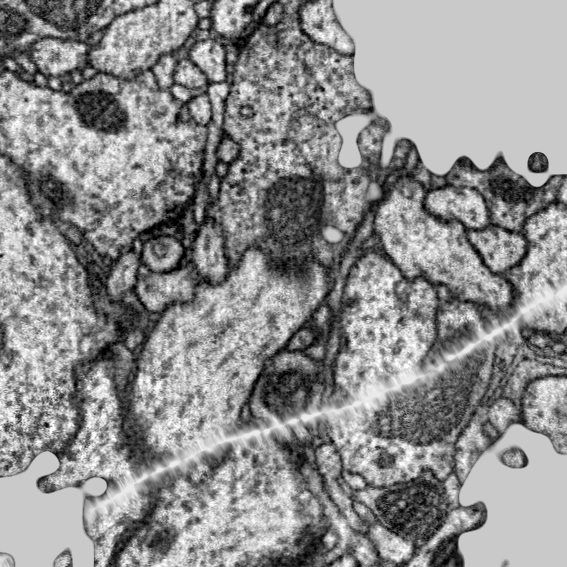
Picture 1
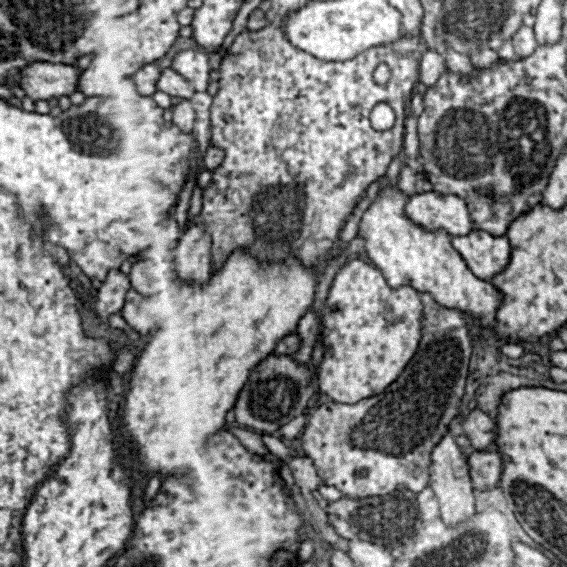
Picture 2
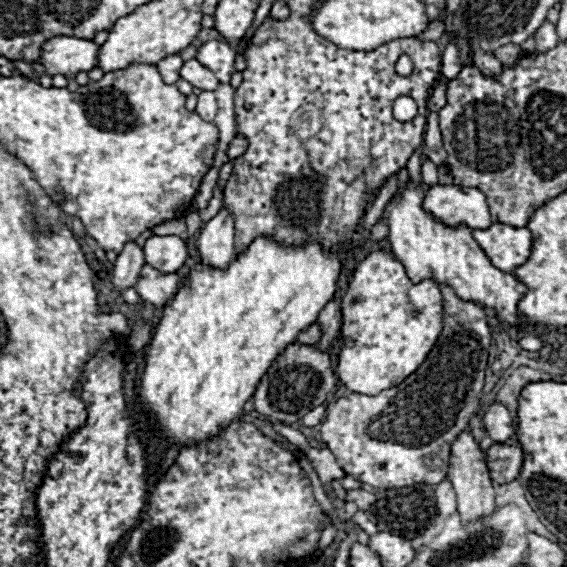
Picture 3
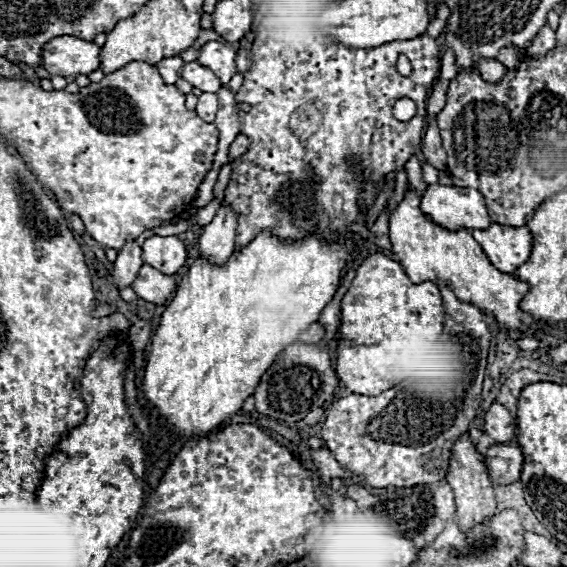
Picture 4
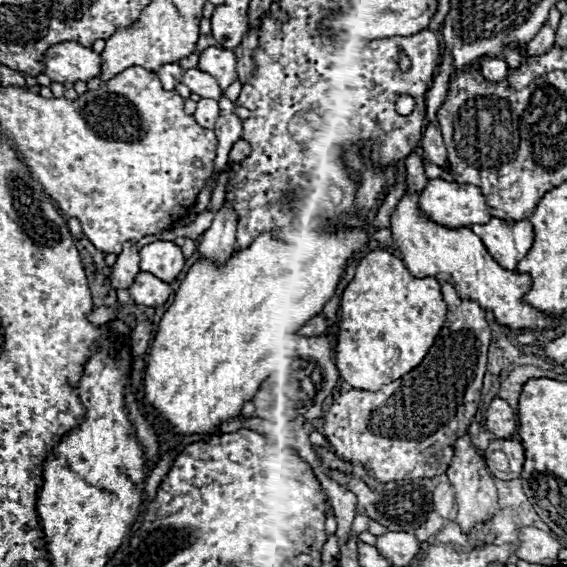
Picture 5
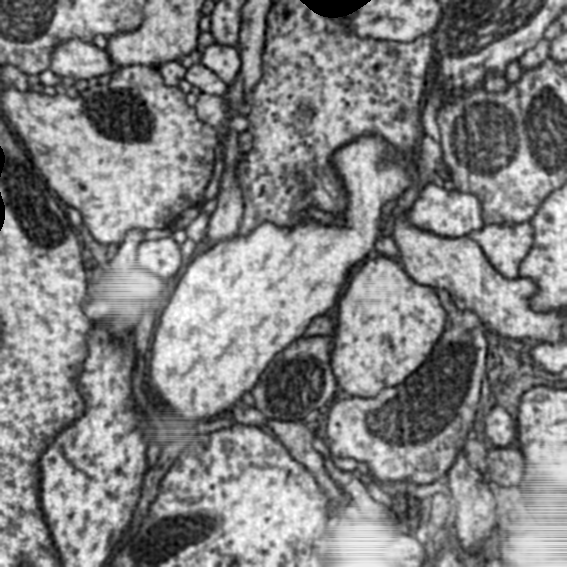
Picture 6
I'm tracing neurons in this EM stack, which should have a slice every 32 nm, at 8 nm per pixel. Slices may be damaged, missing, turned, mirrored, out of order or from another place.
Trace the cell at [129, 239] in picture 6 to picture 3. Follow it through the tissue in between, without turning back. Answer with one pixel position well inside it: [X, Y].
[127, 269]

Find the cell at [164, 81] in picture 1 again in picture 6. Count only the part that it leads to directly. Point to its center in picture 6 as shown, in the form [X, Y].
[173, 73]

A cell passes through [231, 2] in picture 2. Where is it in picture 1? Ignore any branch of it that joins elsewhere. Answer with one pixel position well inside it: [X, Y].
[233, 12]

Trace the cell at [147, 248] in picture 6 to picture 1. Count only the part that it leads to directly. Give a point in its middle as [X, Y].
[162, 255]

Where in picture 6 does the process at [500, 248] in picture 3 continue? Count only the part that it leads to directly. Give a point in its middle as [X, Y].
[506, 246]

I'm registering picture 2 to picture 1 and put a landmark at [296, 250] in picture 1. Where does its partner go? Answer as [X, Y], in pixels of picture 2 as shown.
[281, 257]

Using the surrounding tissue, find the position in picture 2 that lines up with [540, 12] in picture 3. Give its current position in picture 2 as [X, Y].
[517, 20]

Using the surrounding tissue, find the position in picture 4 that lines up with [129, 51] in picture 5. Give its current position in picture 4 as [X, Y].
[130, 46]

